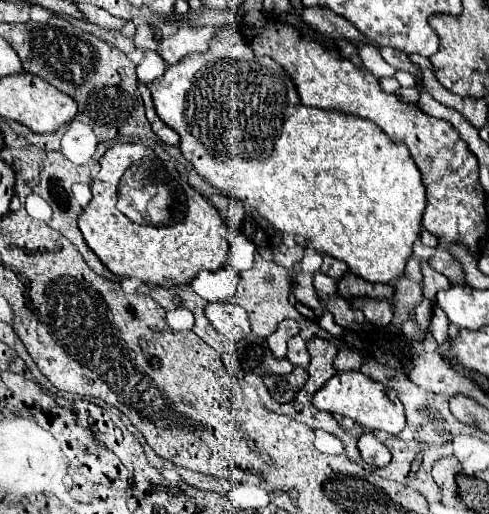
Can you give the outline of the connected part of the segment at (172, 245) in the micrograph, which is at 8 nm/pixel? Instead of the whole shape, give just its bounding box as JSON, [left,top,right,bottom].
[78,143,231,287]

